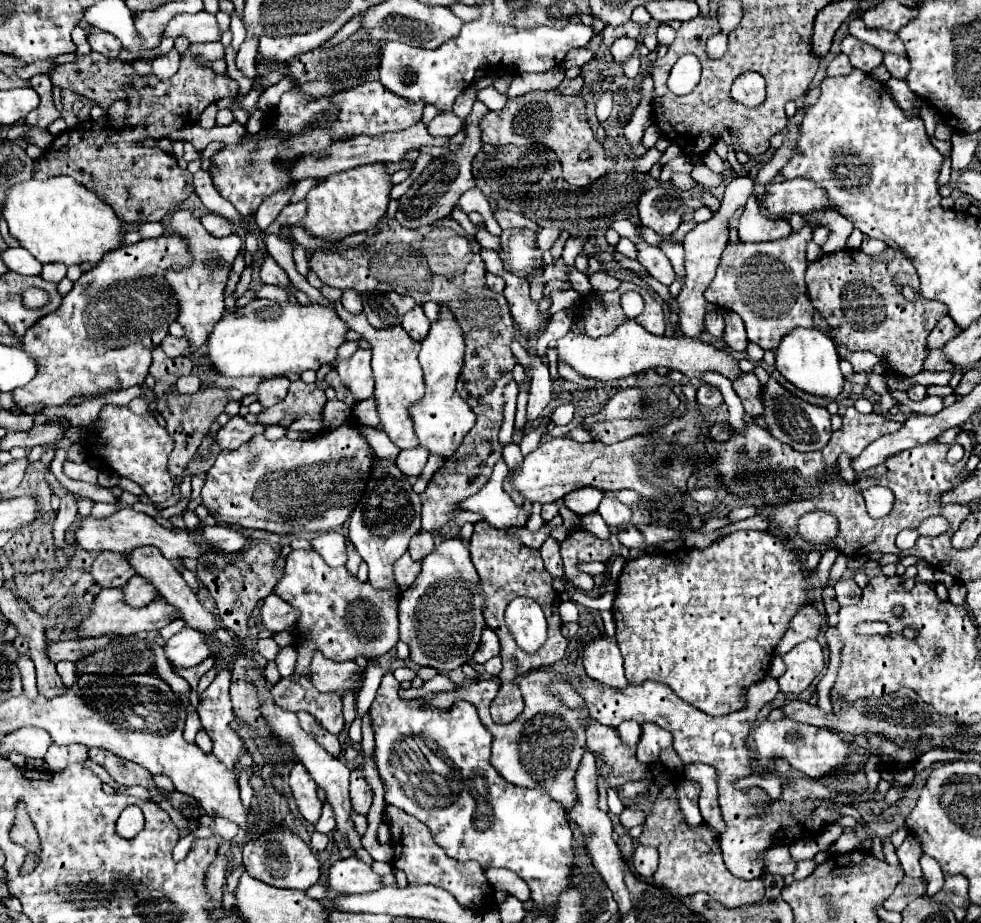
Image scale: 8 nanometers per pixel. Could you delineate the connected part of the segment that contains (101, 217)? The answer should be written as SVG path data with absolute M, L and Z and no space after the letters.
M56 176L44 182L32 178L12 186L2 206L2 218L8 222L10 236L42 264L98 264L106 252L118 248L122 242L122 220L108 204L70 176Z

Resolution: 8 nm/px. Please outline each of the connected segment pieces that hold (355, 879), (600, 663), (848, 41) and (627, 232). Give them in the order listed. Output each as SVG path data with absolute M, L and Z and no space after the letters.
M356 858L336 860L328 870L328 888L332 892L356 894L378 890L380 886L380 876L372 872L371 864L364 864Z
M598 638L584 648L584 668L586 674L610 688L626 688L628 680L622 668L622 656L616 640Z
M846 36L840 44L840 50L850 58L852 66L856 66L856 68L860 68L862 72L868 72L868 74L874 68L878 68L882 64L882 58L884 58L884 54L880 50L876 50L874 46L866 44L866 42L860 42L854 36Z
M616 220L614 224L612 224L612 228L622 236L622 238L628 238L628 240L632 240L634 244L638 244L640 242L640 236L638 236L638 230L636 230L636 226L632 224L632 222L628 222L628 220Z

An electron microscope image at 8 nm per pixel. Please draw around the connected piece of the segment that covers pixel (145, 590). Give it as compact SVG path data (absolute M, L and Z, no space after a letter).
M132 576L126 586L122 588L124 592L124 602L132 608L144 608L154 600L154 592L156 588L150 586L150 582L146 582L142 576Z

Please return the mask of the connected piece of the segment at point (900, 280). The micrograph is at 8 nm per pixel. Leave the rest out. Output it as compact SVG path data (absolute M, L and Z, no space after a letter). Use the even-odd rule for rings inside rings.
M890 248L878 256L868 256L862 250L824 254L808 266L806 286L814 308L828 320L832 336L844 342L852 352L868 350L878 356L884 354L886 364L908 378L922 370L922 362L928 354L926 336L948 312L944 304L920 296L916 268L904 254ZM904 286L914 288L914 302L902 296Z

